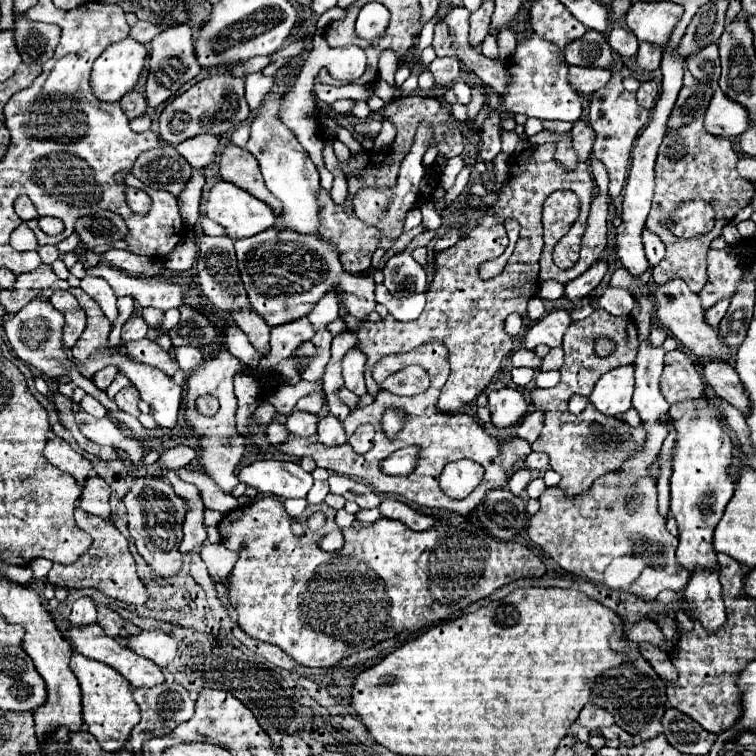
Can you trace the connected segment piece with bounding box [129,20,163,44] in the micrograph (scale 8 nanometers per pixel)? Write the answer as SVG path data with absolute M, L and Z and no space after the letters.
M139 20L137 24L133 24L133 26L131 26L129 36L133 36L137 42L149 44L149 42L151 42L151 38L153 38L155 34L159 34L161 30L163 30L161 26L155 26L155 24L151 24L151 22L143 22L143 20Z

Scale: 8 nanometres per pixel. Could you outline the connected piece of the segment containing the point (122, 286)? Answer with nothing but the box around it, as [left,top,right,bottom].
[87,262,183,310]

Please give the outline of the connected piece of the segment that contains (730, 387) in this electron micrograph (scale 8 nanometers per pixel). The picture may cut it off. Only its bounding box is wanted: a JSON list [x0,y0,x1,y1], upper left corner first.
[703,360,751,416]

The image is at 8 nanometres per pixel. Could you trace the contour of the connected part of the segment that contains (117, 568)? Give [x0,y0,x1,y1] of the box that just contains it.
[47,508,147,606]

